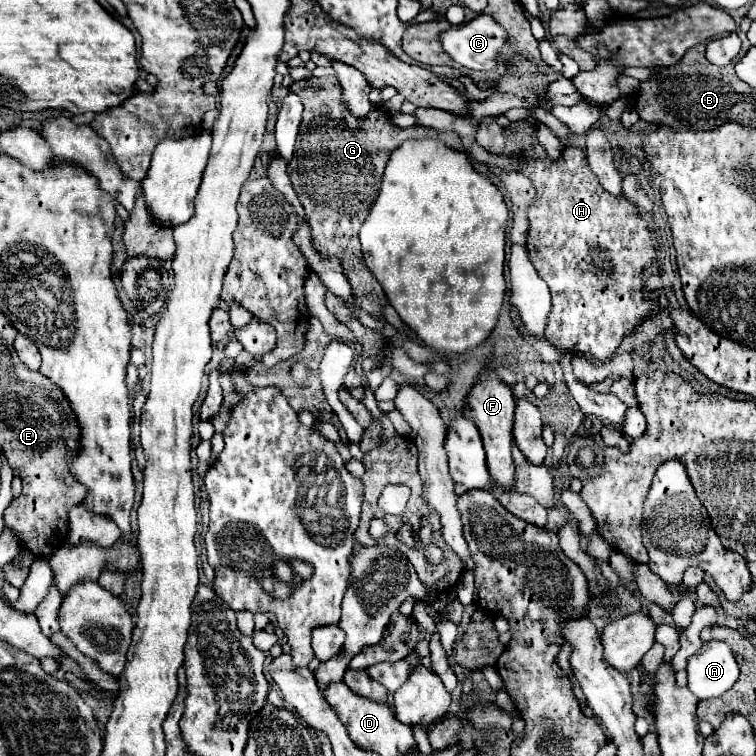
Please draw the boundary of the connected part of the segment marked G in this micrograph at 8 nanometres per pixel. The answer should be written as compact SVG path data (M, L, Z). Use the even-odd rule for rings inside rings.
M335 75L295 81L289 89L301 97L305 111L297 133L297 149L293 153L293 161L287 163L287 173L305 209L307 223L311 225L313 249L325 259L337 257L345 269L347 281L353 287L353 299L361 299L361 307L367 313L385 321L383 309L389 301L385 299L385 291L369 267L363 265L357 233L379 195L389 153L407 139L425 137L427 131L419 127L395 127L391 123L391 115L383 107L373 107L365 121L357 121L357 117L341 105L341 85ZM365 293L369 293L371 299L363 299Z

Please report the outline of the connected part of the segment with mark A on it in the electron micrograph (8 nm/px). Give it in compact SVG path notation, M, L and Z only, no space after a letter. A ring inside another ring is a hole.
M707 641L687 661L687 687L697 699L723 695L739 677L739 667L727 643Z

